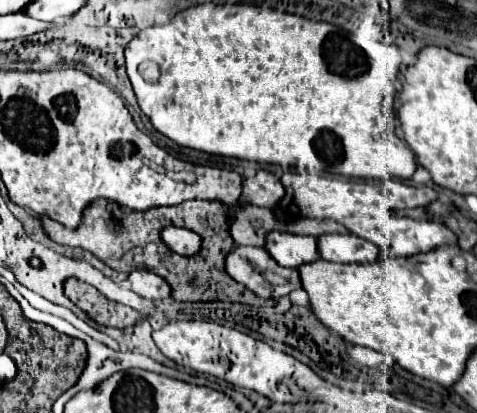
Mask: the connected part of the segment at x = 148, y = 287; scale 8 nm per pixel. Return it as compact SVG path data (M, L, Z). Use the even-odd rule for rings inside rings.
M133 271L129 273L129 285L131 289L145 297L145 299L151 299L151 301L163 301L163 299L169 299L171 297L171 287L155 273L149 273L149 271Z

